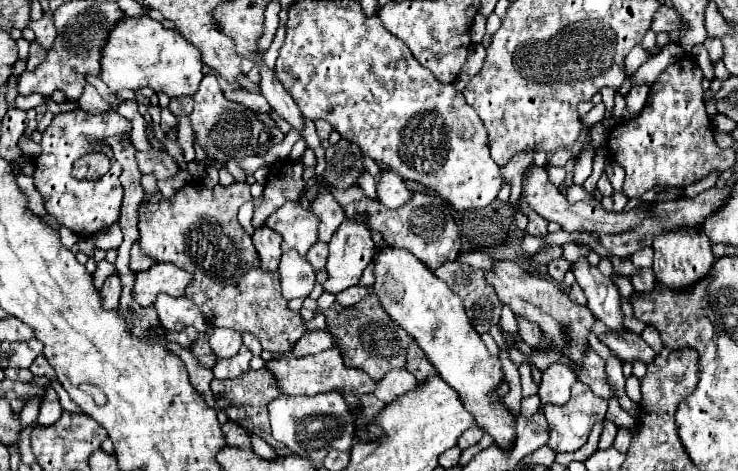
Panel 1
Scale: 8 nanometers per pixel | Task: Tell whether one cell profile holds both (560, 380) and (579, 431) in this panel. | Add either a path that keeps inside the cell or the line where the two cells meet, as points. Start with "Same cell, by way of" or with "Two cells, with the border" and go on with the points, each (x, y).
Two cells, with the border (542, 404), (552, 403), (555, 405), (564, 405), (570, 399), (572, 386), (576, 382), (578, 382)

